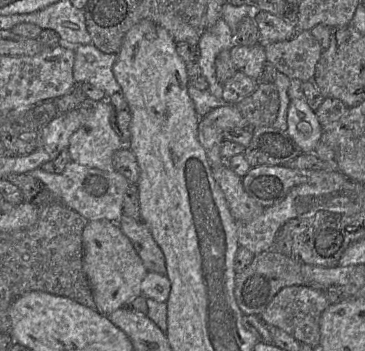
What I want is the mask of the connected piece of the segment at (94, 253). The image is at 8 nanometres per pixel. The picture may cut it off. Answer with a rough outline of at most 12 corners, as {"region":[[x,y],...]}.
{"region":[[88,221],[83,271],[100,313],[142,295],[148,270],[118,224]]}

